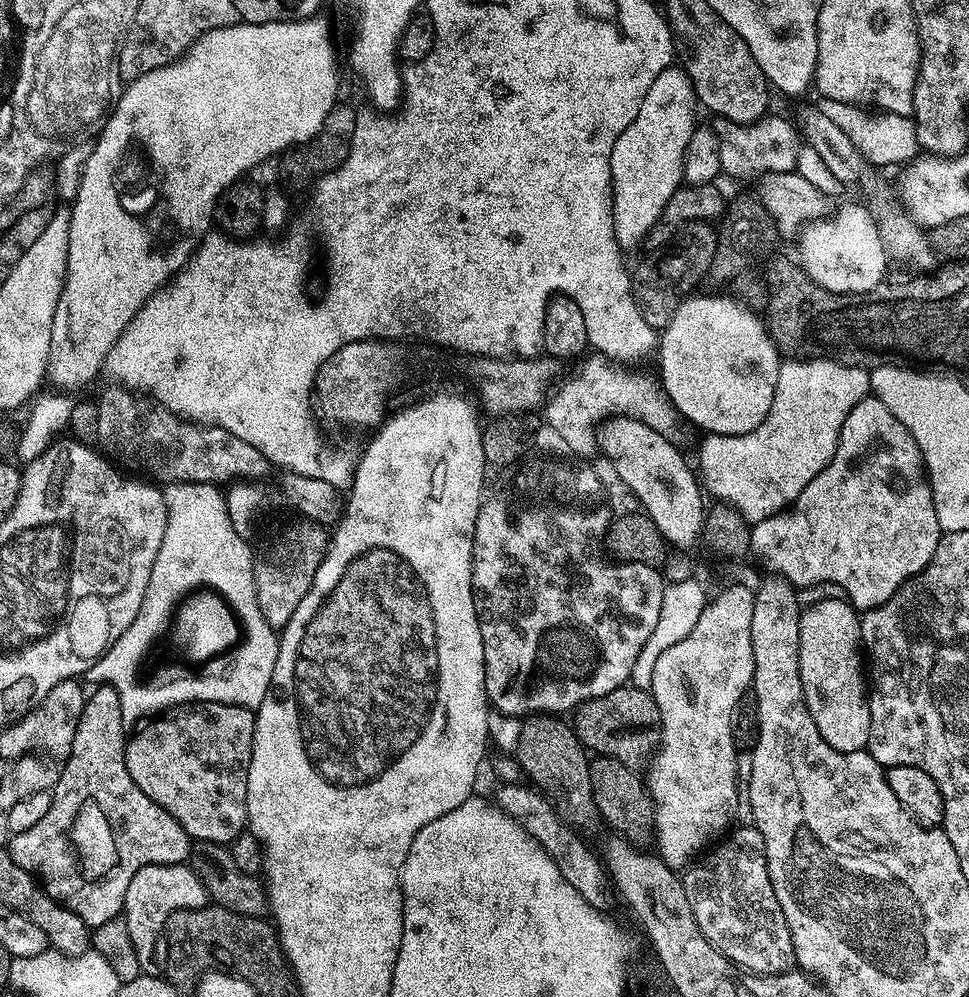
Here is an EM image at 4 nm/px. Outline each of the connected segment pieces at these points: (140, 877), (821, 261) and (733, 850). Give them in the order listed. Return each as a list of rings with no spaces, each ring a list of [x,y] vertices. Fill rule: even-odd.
[[[187,863],[182,864],[147,864],[142,866],[142,870],[138,870],[138,874],[134,874],[134,878],[130,878],[130,886],[126,890],[126,902],[124,903],[124,911],[122,913],[124,921],[126,922],[127,928],[130,930],[130,942],[134,942],[134,954],[138,957],[138,966],[140,967],[141,973],[144,974],[156,974],[161,971],[162,964],[158,959],[158,952],[156,956],[156,947],[159,949],[162,944],[162,937],[164,934],[164,923],[170,918],[170,914],[174,914],[178,910],[186,910],[187,908],[202,908],[209,903],[210,897],[206,886],[202,884],[198,878],[198,874],[195,870],[190,867]]]
[[[867,207],[844,208],[837,214],[836,218],[825,218],[814,222],[803,231],[800,242],[800,256],[802,267],[807,272],[808,277],[818,286],[822,286],[831,292],[869,292],[885,283],[884,271],[890,265],[888,249],[884,247],[880,231],[876,226],[876,221],[872,218],[872,213]]]
[[[740,826],[729,831],[703,859],[683,873],[682,879],[698,930],[730,962],[760,976],[776,976],[793,967],[790,926],[786,926],[786,914],[778,906],[778,894],[774,894],[766,862],[766,842],[762,842],[756,827]]]

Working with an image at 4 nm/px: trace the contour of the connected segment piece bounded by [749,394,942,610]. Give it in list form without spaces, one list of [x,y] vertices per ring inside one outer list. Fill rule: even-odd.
[[[869,394],[862,402],[858,402],[858,406],[850,410],[850,414],[846,414],[846,422],[842,422],[842,430],[838,434],[838,446],[834,450],[834,458],[830,458],[830,462],[817,476],[810,478],[806,490],[798,494],[798,498],[787,510],[751,525],[749,546],[751,555],[753,557],[756,555],[757,562],[768,571],[768,574],[792,585],[793,588],[801,589],[814,587],[815,584],[820,583],[834,583],[846,590],[847,601],[853,608],[867,610],[882,606],[882,602],[886,602],[903,584],[908,583],[927,566],[930,558],[934,558],[934,550],[938,550],[941,535],[938,514],[934,514],[932,487],[928,481],[928,473],[924,471],[924,459],[918,450],[918,442],[914,442],[910,430],[906,430],[906,426],[902,426],[902,422],[898,422],[898,418],[894,418],[894,414],[890,414],[890,410],[886,410],[886,406],[882,406],[880,400]]]

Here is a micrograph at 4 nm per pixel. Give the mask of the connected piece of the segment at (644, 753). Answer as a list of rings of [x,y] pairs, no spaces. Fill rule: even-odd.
[[[633,686],[615,688],[610,694],[581,704],[575,716],[574,731],[585,749],[596,756],[614,758],[627,768],[643,769],[643,764],[655,757],[661,745],[660,711],[651,691]]]

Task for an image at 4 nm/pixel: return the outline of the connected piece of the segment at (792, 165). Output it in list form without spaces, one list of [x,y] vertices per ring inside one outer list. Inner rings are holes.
[[[765,115],[754,124],[735,124],[721,116],[711,121],[710,127],[720,146],[720,171],[736,180],[763,178],[769,172],[791,172],[797,167],[802,140],[797,129],[780,116]],[[756,176],[756,177],[755,177]]]

